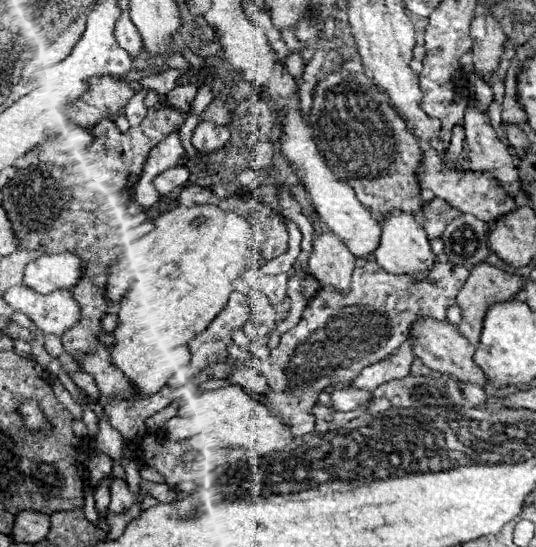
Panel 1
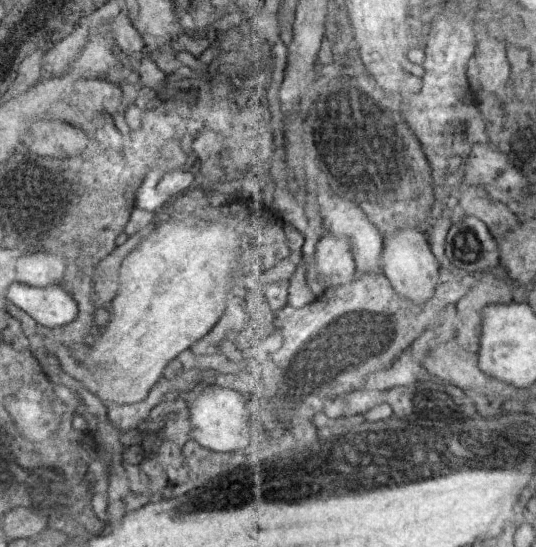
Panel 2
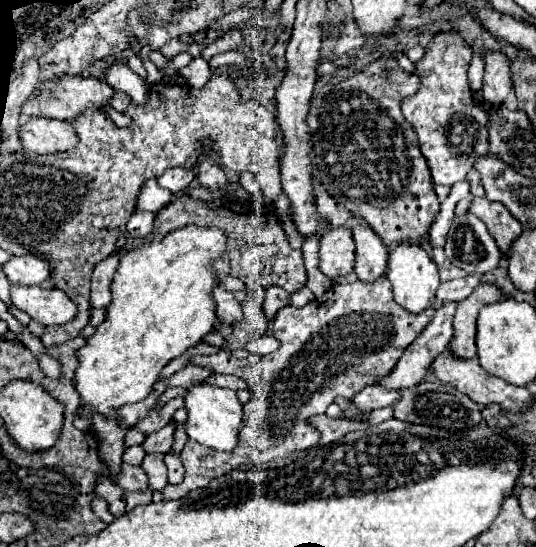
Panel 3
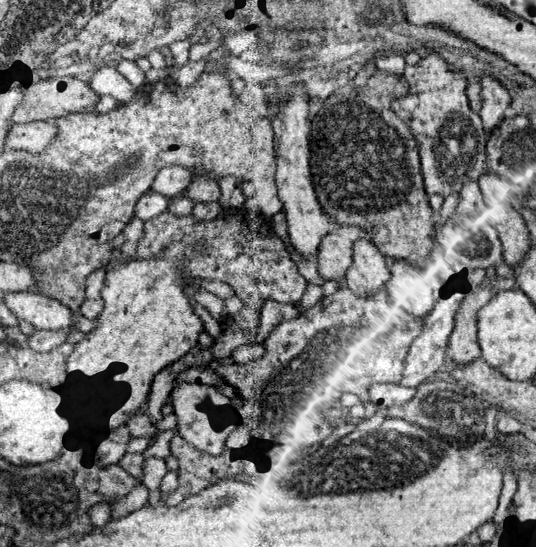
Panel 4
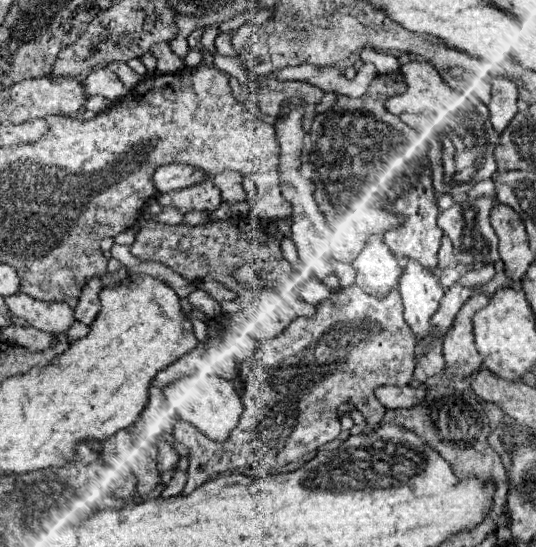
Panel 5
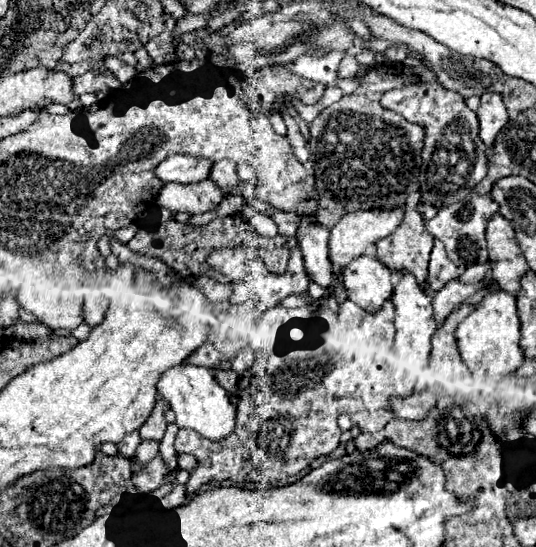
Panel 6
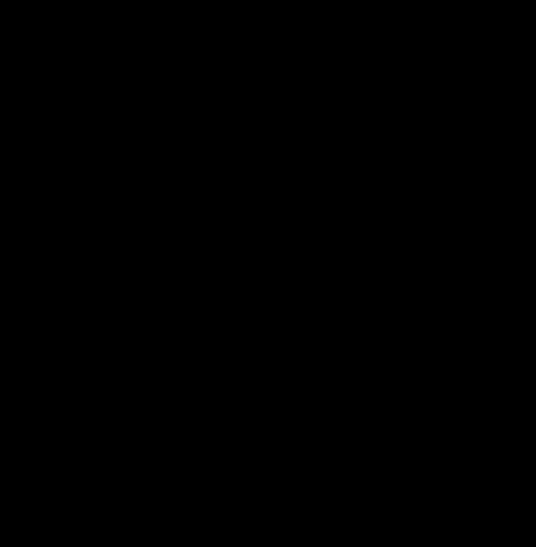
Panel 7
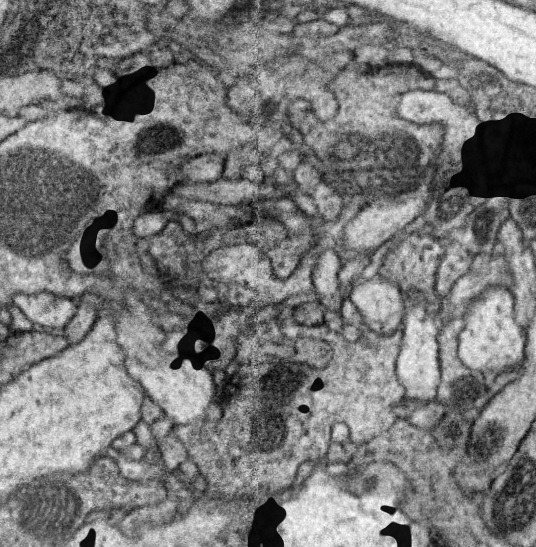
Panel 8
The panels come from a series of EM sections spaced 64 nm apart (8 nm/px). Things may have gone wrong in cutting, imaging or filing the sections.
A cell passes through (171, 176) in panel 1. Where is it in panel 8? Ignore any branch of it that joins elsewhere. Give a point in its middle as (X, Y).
(206, 168)

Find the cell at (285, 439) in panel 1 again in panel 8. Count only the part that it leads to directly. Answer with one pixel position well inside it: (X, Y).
(178, 383)

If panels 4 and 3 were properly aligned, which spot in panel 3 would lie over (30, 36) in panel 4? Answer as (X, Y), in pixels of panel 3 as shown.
(35, 31)

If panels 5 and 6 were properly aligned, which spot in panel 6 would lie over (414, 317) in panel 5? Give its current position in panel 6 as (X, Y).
(403, 321)

